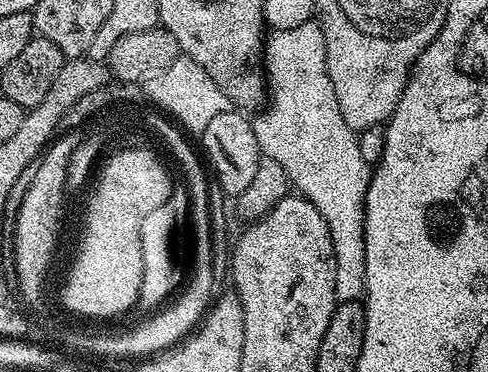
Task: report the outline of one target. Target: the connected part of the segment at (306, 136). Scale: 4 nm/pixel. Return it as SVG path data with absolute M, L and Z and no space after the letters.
M308 22L293 26L293 30L272 31L265 40L265 79L269 103L258 113L259 117L251 120L253 134L257 134L257 146L264 157L281 164L294 191L313 202L321 218L325 218L335 251L336 301L341 304L354 304L365 292L363 203L367 197L373 168L361 154L356 129L350 128L345 118L341 118L341 106L337 106L337 94L333 90L333 82L327 69L327 43L323 25Z

